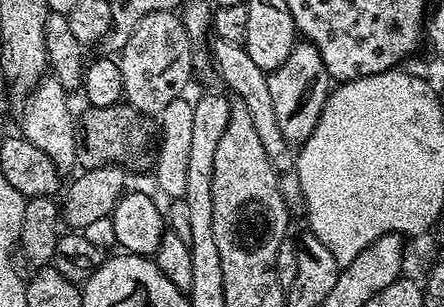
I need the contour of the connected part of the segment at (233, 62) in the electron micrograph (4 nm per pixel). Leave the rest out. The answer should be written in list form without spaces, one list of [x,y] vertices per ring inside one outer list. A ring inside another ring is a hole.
[[[215,40],[213,46],[215,46],[215,68],[224,82],[239,95],[238,103],[246,108],[247,113],[253,118],[257,138],[261,138],[261,146],[265,146],[265,154],[269,154],[269,162],[279,173],[279,189],[284,200],[302,201],[303,187],[299,181],[299,175],[294,172],[296,153],[285,138],[285,134],[281,134],[281,126],[277,126],[277,114],[273,114],[273,94],[269,94],[268,73],[263,72],[261,66],[254,64],[253,58],[249,58],[247,49],[242,44]]]

